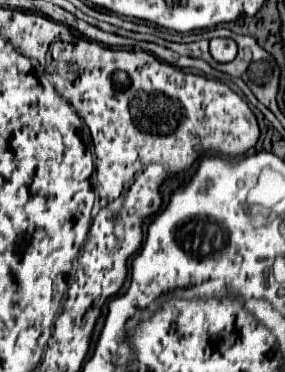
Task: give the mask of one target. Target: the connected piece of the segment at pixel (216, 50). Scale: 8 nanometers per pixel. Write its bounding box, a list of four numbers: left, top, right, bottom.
[210,39,238,63]

